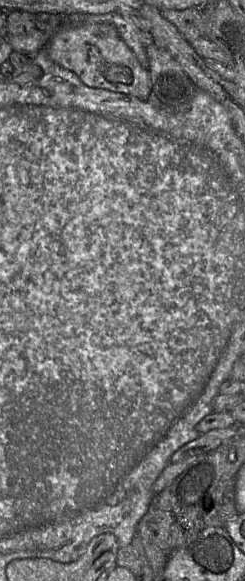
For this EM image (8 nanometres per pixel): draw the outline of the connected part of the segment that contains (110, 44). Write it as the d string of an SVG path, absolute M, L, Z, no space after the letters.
M86 22L64 24L56 30L41 51L45 51L56 64L72 71L88 87L121 93L140 100L146 100L150 95L148 70L119 37L113 25Z

